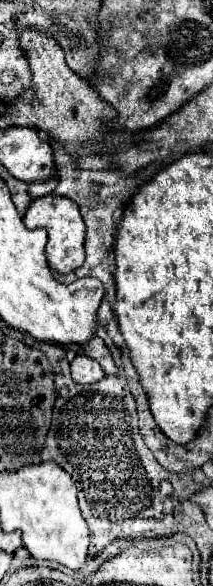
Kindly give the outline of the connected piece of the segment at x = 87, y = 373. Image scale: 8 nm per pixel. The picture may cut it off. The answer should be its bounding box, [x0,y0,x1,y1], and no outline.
[71,356,105,384]

